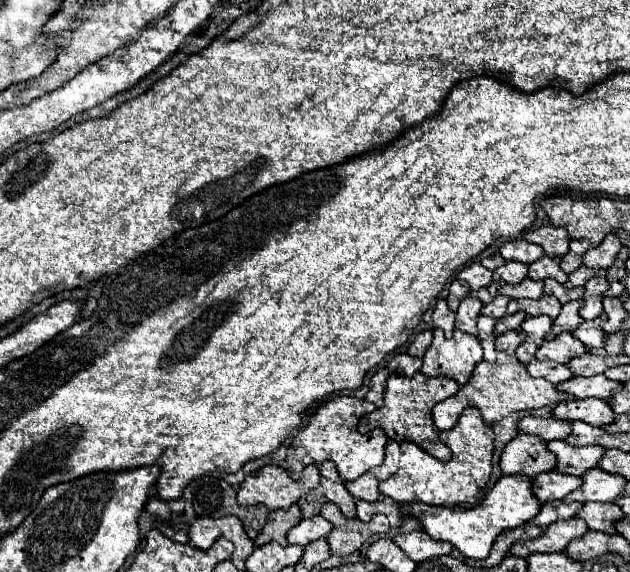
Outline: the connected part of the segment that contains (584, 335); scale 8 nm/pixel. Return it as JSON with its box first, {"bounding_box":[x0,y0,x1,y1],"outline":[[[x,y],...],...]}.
{"bounding_box":[573,315,607,349],"outline":[[[599,315],[597,319],[591,319],[591,321],[583,321],[575,331],[573,331],[573,337],[577,337],[585,347],[589,349],[599,349],[605,345],[605,333],[601,329],[601,323],[607,319],[607,315]]]}

